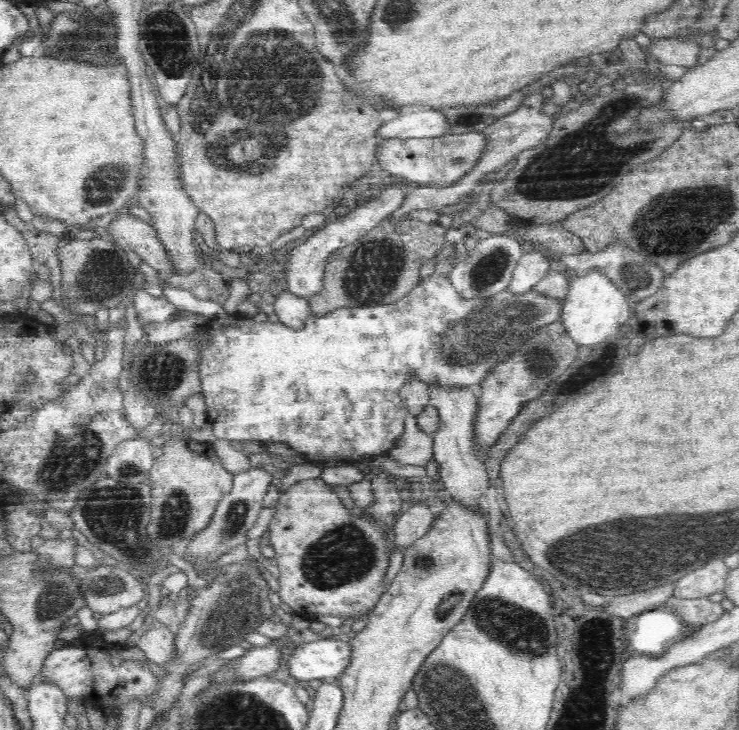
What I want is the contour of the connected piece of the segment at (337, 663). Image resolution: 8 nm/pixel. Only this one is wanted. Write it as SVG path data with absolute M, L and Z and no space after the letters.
M337 638L301 644L286 662L290 680L338 680L352 660L352 646Z

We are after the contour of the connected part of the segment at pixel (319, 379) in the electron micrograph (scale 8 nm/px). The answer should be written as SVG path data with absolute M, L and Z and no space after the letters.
M438 273L432 274L429 278L422 279L406 296L392 304L375 304L359 306L354 308L337 308L325 315L310 315L304 323L304 328L294 330L282 322L256 322L253 319L236 312L221 319L214 319L209 322L205 331L194 333L192 336L197 342L197 348L201 350L201 357L197 364L197 371L201 378L201 393L204 399L208 424L212 427L212 432L217 438L225 438L232 441L243 442L245 440L257 440L262 444L265 442L283 442L295 451L304 456L310 463L322 464L326 461L341 460L358 462L365 457L368 459L377 454L386 454L394 448L396 439L404 432L406 416L409 408L404 404L400 396L403 384L412 376L426 383L426 385L442 385L442 387L472 387L477 392L479 384L490 372L493 366L505 361L518 346L520 346L520 334L530 334L536 328L542 328L554 320L558 320L561 314L562 300L550 298L543 294L538 294L531 289L522 294L516 294L505 289L494 296L488 298L474 298L474 300L464 300L458 296L458 292L450 281L450 274L442 276Z

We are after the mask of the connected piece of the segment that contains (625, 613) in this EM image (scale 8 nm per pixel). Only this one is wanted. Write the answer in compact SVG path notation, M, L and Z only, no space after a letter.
M675 583L656 586L656 588L650 588L650 590L642 590L642 592L634 592L634 594L628 594L628 596L618 596L608 604L606 610L612 612L614 616L630 618L630 616L657 609L666 598L669 599L673 596L674 590Z

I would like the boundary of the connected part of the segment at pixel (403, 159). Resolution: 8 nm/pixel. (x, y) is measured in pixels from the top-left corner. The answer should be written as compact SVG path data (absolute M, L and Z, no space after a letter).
M472 131L470 133L450 136L446 134L433 138L406 138L406 140L380 140L382 148L376 152L378 165L375 167L402 178L412 184L436 185L445 187L466 176L486 152L486 137L484 134Z

